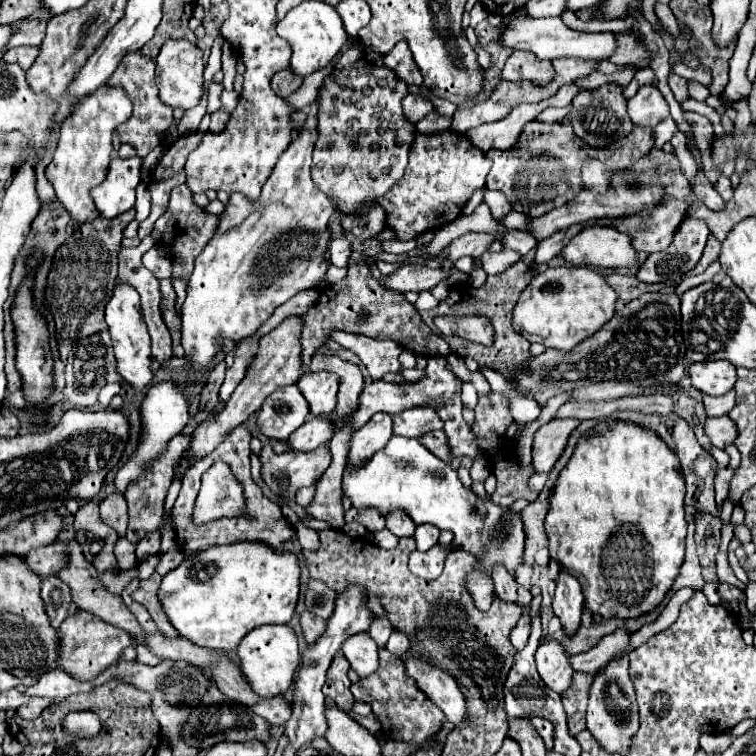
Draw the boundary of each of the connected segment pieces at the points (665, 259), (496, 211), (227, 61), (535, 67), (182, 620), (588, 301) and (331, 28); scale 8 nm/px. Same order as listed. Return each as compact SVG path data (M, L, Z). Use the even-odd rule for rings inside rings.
M686 219L668 249L650 253L636 277L644 283L682 279L700 261L708 235L710 229L704 219Z
M487 190L484 193L484 203L490 208L494 219L498 219L498 217L502 217L502 215L506 215L510 211L510 203L500 191Z
M222 43L222 73L224 73L224 89L232 89L236 77L236 55L230 43Z
M514 51L504 65L504 75L502 79L506 81L524 81L530 79L534 85L544 87L554 79L556 71L550 61L540 61L534 59L528 51Z
M234 543L234 545L214 545L198 551L196 555L184 559L176 569L164 575L158 599L172 623L172 627L190 643L214 651L232 653L238 643L254 627L268 623L288 623L294 615L294 607L300 591L300 565L298 557L290 551L274 551L262 543Z
M554 267L538 273L522 291L514 307L514 329L530 343L572 351L578 343L602 329L616 311L618 295L608 281L590 267Z
M304 1L298 7L290 9L286 17L276 27L278 35L284 37L292 47L292 59L290 67L296 75L310 75L324 65L330 63L330 59L342 49L342 45L348 41L348 35L344 31L340 15L334 11L334 7L322 3L322 1Z

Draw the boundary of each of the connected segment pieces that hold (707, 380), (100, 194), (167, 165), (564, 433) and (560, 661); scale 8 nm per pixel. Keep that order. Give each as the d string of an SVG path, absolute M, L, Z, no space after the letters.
M726 361L692 363L688 367L692 387L706 395L724 395L736 383L736 367Z
M112 159L108 165L106 179L90 191L92 201L104 219L114 219L116 215L134 207L136 187L140 183L140 163L142 159Z
M190 133L190 135L182 135L168 151L166 155L158 161L156 169L154 169L154 181L150 185L150 195L152 195L152 209L146 221L140 223L138 229L138 237L144 239L144 235L152 233L152 227L156 223L156 219L166 211L168 207L168 197L170 191L176 185L186 183L186 175L184 175L184 163L190 151L194 151L194 147L198 147L198 143L202 141L204 133Z
M552 419L536 431L532 447L532 465L538 473L548 473L566 449L570 433L580 425L580 419Z
M556 641L542 643L536 651L536 665L542 681L548 689L562 695L572 681L572 667L568 663L568 655Z

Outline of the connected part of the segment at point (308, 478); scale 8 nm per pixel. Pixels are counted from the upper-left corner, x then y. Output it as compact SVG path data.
M266 443L262 453L262 479L276 495L294 495L300 487L310 487L330 465L332 455L328 443L308 453L274 453Z

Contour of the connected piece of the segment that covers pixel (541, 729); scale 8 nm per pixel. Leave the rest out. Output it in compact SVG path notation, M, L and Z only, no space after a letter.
M534 717L534 727L546 745L547 751L552 751L552 741L554 741L554 725L542 717Z

